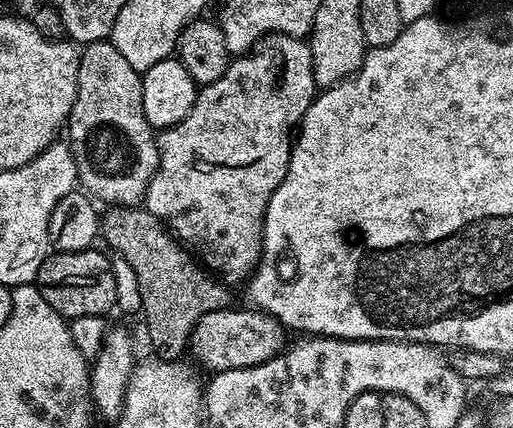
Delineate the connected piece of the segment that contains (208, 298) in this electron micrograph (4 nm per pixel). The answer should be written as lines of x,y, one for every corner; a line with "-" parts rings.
136,205
121,207
111,206
104,213
101,220
101,234
107,243
130,265
136,283
138,301
142,311
142,317
147,327
148,337
155,349
153,351
160,359
177,362
186,353
190,336
194,327
208,313
229,308
231,291
223,282
215,276
207,273
207,270
193,257
193,254
182,246
172,235
167,224
154,217
145,207

